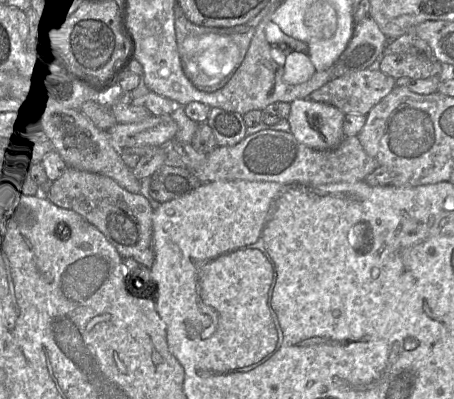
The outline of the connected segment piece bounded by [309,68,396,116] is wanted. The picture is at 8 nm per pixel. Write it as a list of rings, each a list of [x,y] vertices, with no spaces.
[[[364,69],[331,79],[309,95],[309,99],[330,104],[344,114],[367,115],[395,87],[396,79],[381,70]]]

